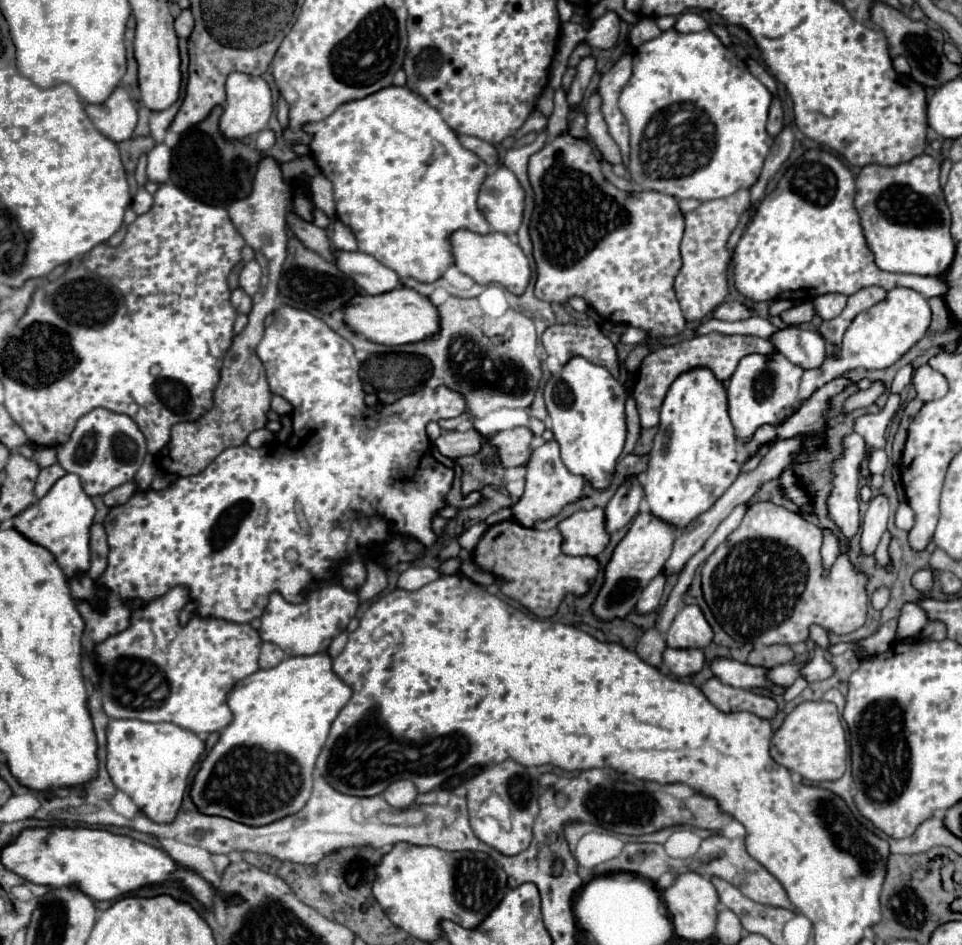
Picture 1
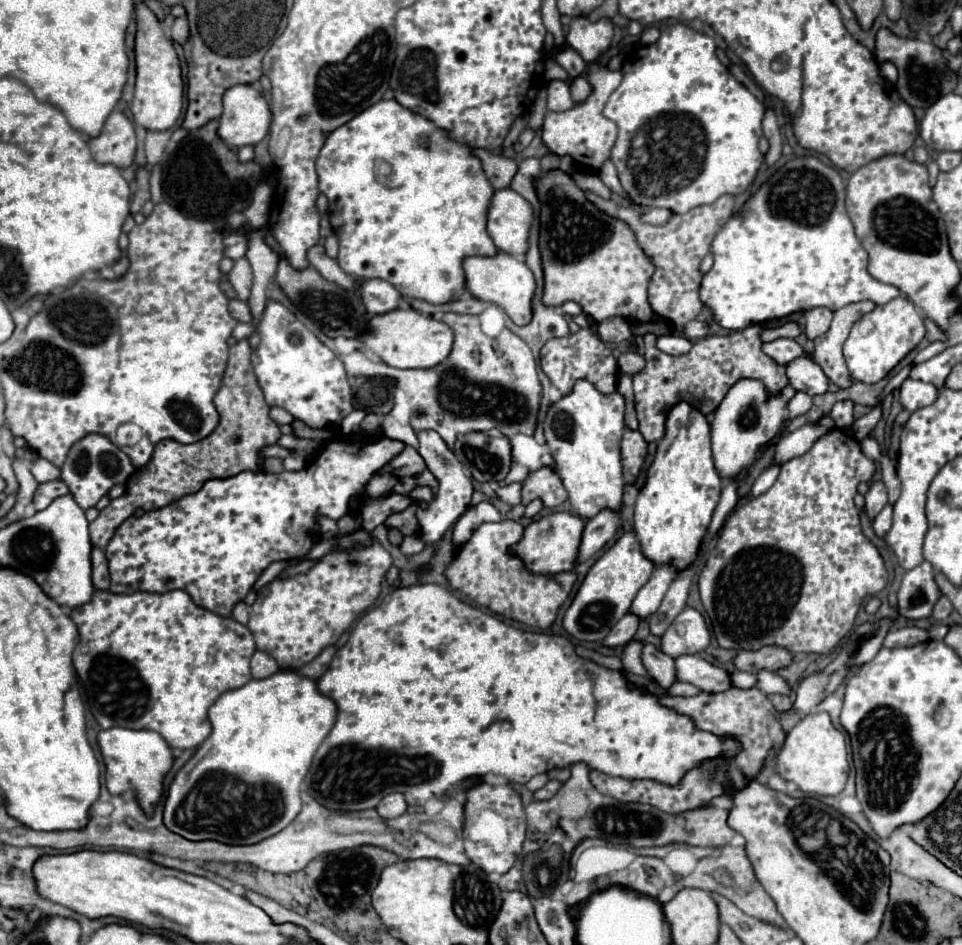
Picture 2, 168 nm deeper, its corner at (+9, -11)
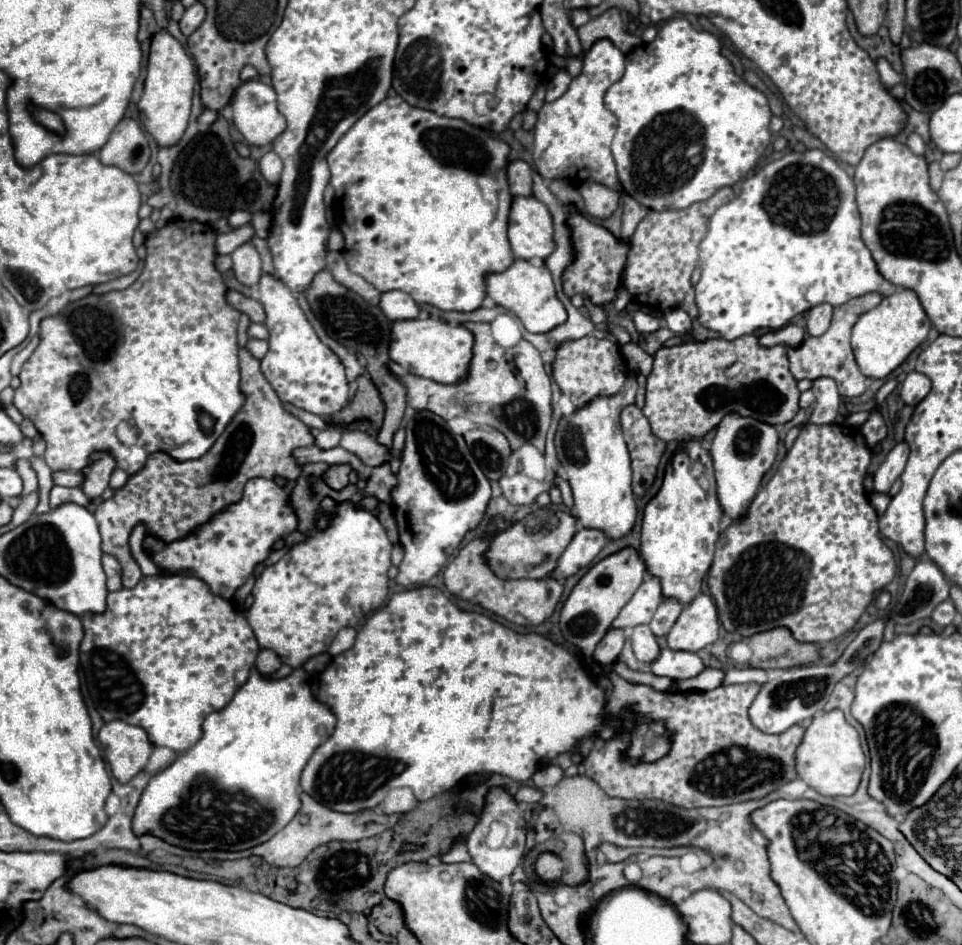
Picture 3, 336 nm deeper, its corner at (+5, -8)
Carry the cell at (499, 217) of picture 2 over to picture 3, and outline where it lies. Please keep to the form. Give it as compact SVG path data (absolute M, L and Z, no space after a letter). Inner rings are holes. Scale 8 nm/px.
M514 197L508 239L516 259L546 259L556 249L550 211L536 197Z

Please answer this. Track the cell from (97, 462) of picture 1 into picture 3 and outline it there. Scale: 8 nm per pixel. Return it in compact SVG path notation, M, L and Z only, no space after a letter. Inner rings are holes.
M98 453L92 457L94 463L84 469L84 475L86 475L86 481L84 481L84 487L82 491L90 497L90 499L96 499L102 495L102 491L108 487L108 481L110 481L110 475L112 471L116 469L116 463L114 459L108 455L108 453Z

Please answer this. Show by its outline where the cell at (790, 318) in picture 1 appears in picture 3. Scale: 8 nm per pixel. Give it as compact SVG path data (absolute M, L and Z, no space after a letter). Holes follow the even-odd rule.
M786 325L778 331L768 331L760 337L762 347L774 347L774 345L798 347L802 341L804 341L804 329L798 325Z

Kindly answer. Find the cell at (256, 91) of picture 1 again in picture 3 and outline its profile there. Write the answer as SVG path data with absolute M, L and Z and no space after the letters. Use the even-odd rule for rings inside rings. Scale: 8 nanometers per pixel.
M246 81L238 87L232 111L236 129L250 145L264 147L286 129L286 119L276 107L274 89L260 81Z

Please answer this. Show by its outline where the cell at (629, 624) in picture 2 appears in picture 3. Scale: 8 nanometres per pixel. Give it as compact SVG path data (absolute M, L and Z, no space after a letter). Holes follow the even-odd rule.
M610 629L610 631L604 635L604 639L598 643L596 651L594 651L596 663L600 663L600 665L612 663L612 661L620 655L622 645L624 645L622 629Z

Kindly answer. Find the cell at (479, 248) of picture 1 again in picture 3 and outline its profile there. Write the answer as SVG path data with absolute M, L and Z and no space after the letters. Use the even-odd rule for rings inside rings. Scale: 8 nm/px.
M516 259L514 265L508 267L506 271L488 275L486 285L488 285L488 297L492 297L500 307L512 311L530 333L548 333L568 319L562 301L556 297L552 273L542 263Z

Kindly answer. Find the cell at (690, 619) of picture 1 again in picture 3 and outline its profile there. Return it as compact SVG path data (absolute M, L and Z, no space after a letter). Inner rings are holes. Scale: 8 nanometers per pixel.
M698 595L688 603L668 633L668 647L696 653L718 639L718 611L710 595Z

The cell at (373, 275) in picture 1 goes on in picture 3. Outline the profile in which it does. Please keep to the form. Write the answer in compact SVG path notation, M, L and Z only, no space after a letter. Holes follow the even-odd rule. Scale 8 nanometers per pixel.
M388 291L382 293L380 309L384 315L388 315L390 321L404 321L404 319L416 319L420 315L418 303L404 291Z

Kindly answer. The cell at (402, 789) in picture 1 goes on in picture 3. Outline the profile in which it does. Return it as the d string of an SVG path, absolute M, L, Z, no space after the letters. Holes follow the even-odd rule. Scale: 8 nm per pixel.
M400 787L400 789L392 789L386 795L386 799L380 803L380 807L382 807L384 813L390 815L390 813L408 813L408 811L412 811L416 807L416 803L418 801L416 801L412 789Z

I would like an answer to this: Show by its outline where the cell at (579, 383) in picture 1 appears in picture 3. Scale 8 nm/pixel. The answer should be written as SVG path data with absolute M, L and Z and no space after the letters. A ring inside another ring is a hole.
M638 369L628 373L626 385L620 393L610 397L600 397L588 403L588 407L578 409L570 417L562 417L556 431L558 459L566 471L566 479L574 493L574 515L582 527L600 529L608 539L622 539L628 535L636 523L636 501L632 493L632 471L626 441L620 429L620 411L634 403Z

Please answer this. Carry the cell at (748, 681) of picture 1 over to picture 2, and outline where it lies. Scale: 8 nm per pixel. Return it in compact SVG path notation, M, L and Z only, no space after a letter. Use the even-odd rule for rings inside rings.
M700 656L676 658L676 672L678 672L680 682L690 682L710 694L726 692L732 688L730 674L724 668L710 664Z

